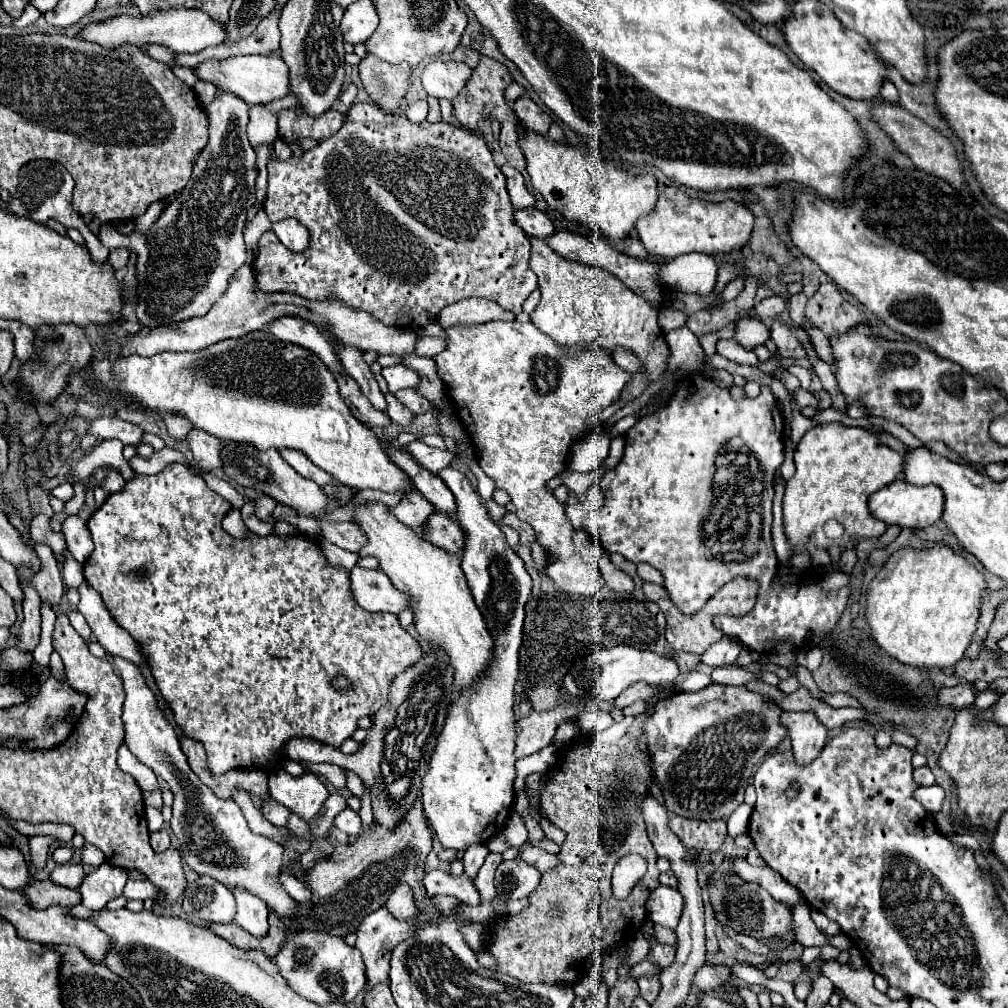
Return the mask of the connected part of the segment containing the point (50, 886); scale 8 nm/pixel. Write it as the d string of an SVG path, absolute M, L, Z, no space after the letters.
M32 881L24 895L36 909L46 909L50 905L62 905L62 907L74 907L80 905L80 893L76 889L68 889L62 885L56 885L54 881Z

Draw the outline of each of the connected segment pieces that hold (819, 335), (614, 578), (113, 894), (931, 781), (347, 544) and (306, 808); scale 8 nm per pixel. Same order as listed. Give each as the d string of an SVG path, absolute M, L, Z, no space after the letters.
M804 317L804 324L807 326L807 332L813 339L817 355L826 363L833 364L833 353L827 337L822 333L822 331L820 331L820 329L812 327L808 323L808 319L806 319L806 317Z
M608 552L601 553L598 559L598 566L600 567L600 559L604 557L604 579L606 585L616 591L616 593L632 593L634 589L634 581L620 569L617 569L611 562L610 554Z
M104 861L78 887L82 893L82 905L90 909L104 909L108 901L122 895L126 881L128 873L124 869L116 869L108 861Z
M920 767L914 771L914 779L920 781L920 785L936 785L934 773L930 771L930 767Z
M318 519L318 523L322 527L322 535L330 543L334 543L334 545L350 551L350 553L358 553L366 545L366 535L360 531L360 527L354 521L328 523L328 521L320 521Z
M280 769L268 777L268 785L270 797L286 805L304 821L312 819L318 813L320 805L329 795L326 787L310 771L302 773L300 777L292 777L288 771Z

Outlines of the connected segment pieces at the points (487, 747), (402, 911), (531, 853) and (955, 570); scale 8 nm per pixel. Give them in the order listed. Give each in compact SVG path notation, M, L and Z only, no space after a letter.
M452 467L442 469L438 477L456 497L456 517L460 517L458 521L466 531L462 571L496 645L496 649L492 649L492 673L484 677L472 693L464 693L464 697L458 697L450 705L444 729L430 759L430 769L426 771L420 787L424 813L442 847L464 851L468 845L486 843L490 837L502 833L512 813L512 781L516 777L514 685L518 677L524 605L532 589L532 579L524 561L506 543L502 529L490 519L468 479Z
M400 883L390 899L386 901L386 907L400 919L406 919L406 917L414 917L414 895L412 895L412 889L408 887L408 883Z
M522 845L520 849L522 849L520 859L532 863L532 865L534 865L538 871L542 871L542 873L554 869L554 867L560 863L560 861L558 861L558 855L552 855L552 853L548 853L548 851L544 851L544 849L538 849L538 847L532 847L532 845Z
M934 543L926 549L902 547L894 551L884 567L876 573L868 591L866 621L870 625L874 641L900 663L916 667L944 667L952 669L972 643L976 633L982 593L986 589L984 575L960 553L956 553L946 543Z

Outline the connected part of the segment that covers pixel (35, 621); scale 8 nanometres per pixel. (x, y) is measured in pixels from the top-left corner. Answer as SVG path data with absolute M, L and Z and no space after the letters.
M22 567L18 569L18 577L20 577L20 585L24 589L24 601L22 601L22 607L24 607L24 623L18 631L18 643L16 647L24 653L32 653L40 641L40 597L38 593L34 591L32 585L28 585L28 579L32 577L34 573L28 569L28 567Z

